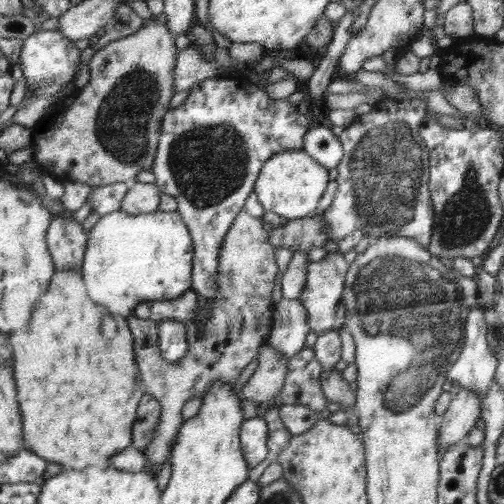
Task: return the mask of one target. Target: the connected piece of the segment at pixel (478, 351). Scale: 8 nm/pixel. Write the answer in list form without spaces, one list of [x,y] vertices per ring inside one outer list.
[[[474,305],[468,315],[466,324],[467,338],[463,354],[456,360],[448,379],[456,381],[462,390],[470,390],[480,397],[480,402],[490,392],[494,382],[497,356],[490,350],[487,343],[486,310]]]

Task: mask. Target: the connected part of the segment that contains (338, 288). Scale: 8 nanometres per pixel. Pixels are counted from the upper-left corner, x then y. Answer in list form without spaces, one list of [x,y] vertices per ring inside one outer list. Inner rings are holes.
[[[328,253],[318,262],[309,262],[304,290],[297,298],[307,309],[311,330],[320,335],[326,331],[336,331],[344,324],[344,300],[342,300],[344,278],[347,278],[348,264],[342,253]]]

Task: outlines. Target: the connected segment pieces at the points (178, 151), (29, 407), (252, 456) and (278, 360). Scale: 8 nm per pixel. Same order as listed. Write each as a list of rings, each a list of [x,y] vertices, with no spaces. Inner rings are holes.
[[[242,75],[239,78],[229,79],[224,76],[216,76],[208,78],[195,84],[194,87],[190,89],[190,94],[188,98],[176,108],[171,108],[166,114],[164,114],[162,119],[162,128],[159,136],[157,153],[152,163],[152,169],[150,172],[154,173],[156,176],[156,182],[154,184],[159,185],[162,190],[162,194],[169,194],[177,198],[177,211],[180,216],[183,217],[184,224],[190,230],[191,236],[194,239],[194,282],[192,283],[192,290],[199,292],[204,298],[211,302],[215,299],[215,294],[217,291],[216,275],[218,268],[218,255],[220,254],[220,249],[230,228],[232,222],[236,218],[236,215],[242,210],[246,198],[252,194],[255,190],[256,179],[259,178],[259,173],[263,169],[263,165],[267,163],[268,159],[272,156],[278,155],[284,151],[297,151],[303,150],[304,138],[308,130],[308,120],[298,120],[300,116],[296,116],[296,108],[292,104],[288,104],[288,99],[276,99],[272,100],[270,96],[266,94],[264,89],[260,89],[258,84],[255,83],[253,78]]]
[[[56,217],[54,220],[52,220],[51,227],[47,230],[47,244],[50,246],[51,249],[51,255],[52,260],[55,260],[56,264],[56,274],[54,275],[54,278],[52,279],[52,288],[48,288],[48,292],[40,298],[40,304],[36,304],[36,316],[32,316],[32,326],[30,324],[24,324],[24,328],[16,328],[16,332],[2,332],[5,333],[8,338],[12,336],[12,348],[16,348],[16,380],[20,380],[20,412],[22,412],[22,434],[24,434],[24,449],[28,449],[32,451],[34,454],[37,454],[38,456],[41,456],[42,458],[45,458],[48,460],[48,462],[56,462],[56,464],[61,464],[63,466],[64,471],[70,471],[70,470],[82,470],[83,468],[86,468],[88,466],[92,467],[98,467],[100,469],[108,468],[111,466],[111,460],[115,458],[116,455],[119,454],[119,452],[122,452],[125,448],[128,448],[130,444],[132,443],[132,440],[134,439],[134,432],[132,432],[132,426],[135,426],[134,422],[135,419],[138,418],[138,414],[136,412],[136,406],[138,406],[138,402],[140,402],[140,398],[144,396],[144,390],[147,390],[144,387],[144,383],[142,383],[142,376],[139,368],[136,368],[136,352],[134,351],[134,334],[132,334],[131,329],[128,326],[127,319],[125,319],[123,316],[116,316],[115,312],[108,312],[108,308],[106,308],[102,304],[96,304],[95,301],[92,301],[90,299],[90,295],[87,292],[86,287],[86,281],[83,279],[82,272],[80,271],[82,266],[82,258],[86,258],[84,254],[84,250],[87,250],[86,246],[86,234],[84,234],[84,230],[82,230],[82,226],[78,224],[78,222],[74,222],[73,217],[71,218],[62,218],[62,217]],[[104,318],[112,318],[114,322],[116,322],[116,334],[112,336],[112,338],[102,338],[102,328],[104,328],[104,324],[102,324],[102,320]]]
[[[262,414],[248,419],[248,424],[244,424],[244,432],[239,433],[239,440],[244,440],[243,455],[248,456],[248,464],[252,464],[252,468],[266,458],[269,449],[266,448],[266,440],[269,439],[270,428],[266,428]]]
[[[266,344],[259,358],[261,363],[241,394],[262,406],[276,404],[286,379],[286,357]]]

